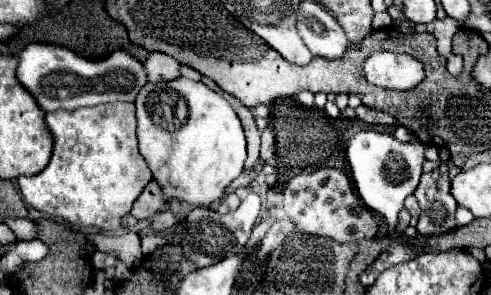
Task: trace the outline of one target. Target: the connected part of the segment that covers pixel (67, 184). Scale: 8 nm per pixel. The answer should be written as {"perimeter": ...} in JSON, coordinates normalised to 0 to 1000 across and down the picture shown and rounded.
{"perimeter":[[[210,349],[198,363],[153,369],[149,383],[96,383],[100,437],[112,464],[100,559],[51,607],[39,600],[47,675],[75,715],[132,742],[145,763],[238,783],[246,736],[267,715],[283,654],[312,607],[279,505],[279,403],[271,349]]]}

